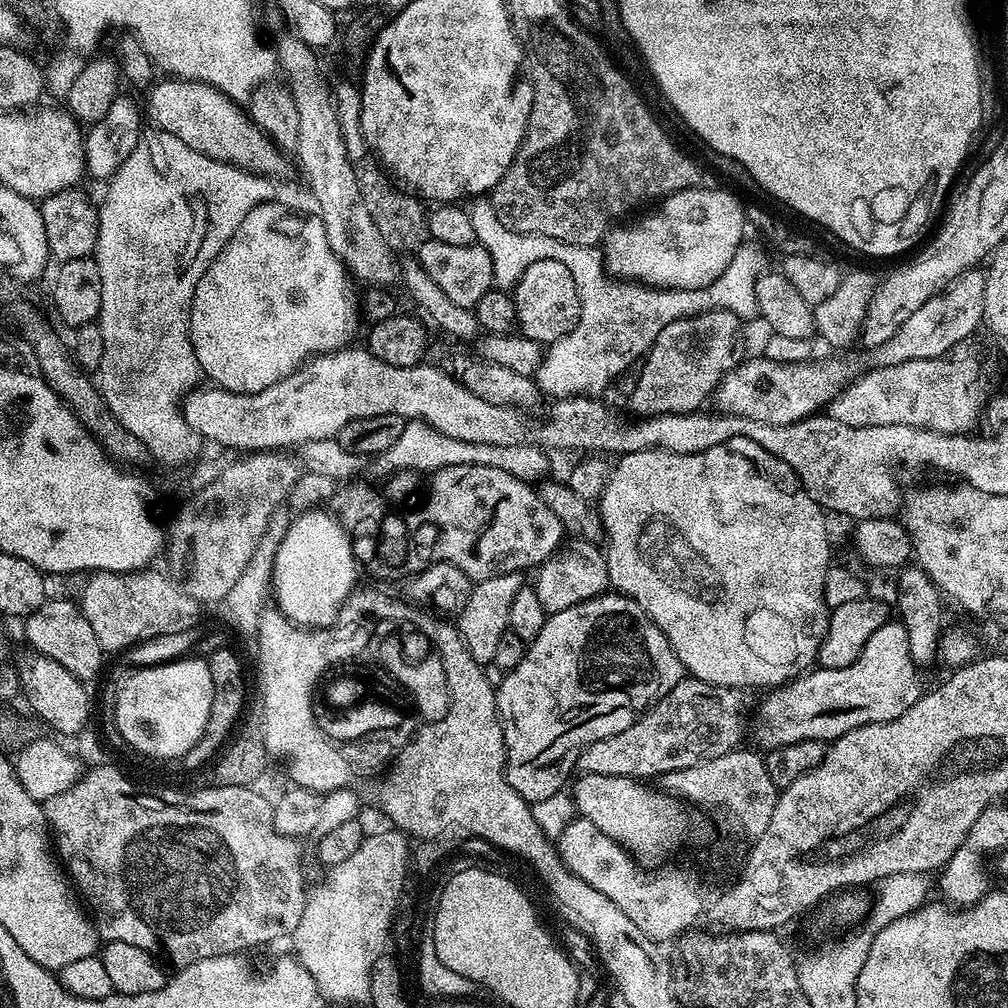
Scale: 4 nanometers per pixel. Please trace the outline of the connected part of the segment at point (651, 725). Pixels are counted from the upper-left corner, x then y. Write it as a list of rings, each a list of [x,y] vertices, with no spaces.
[[[685,678],[678,682],[678,686],[674,686],[674,690],[670,690],[670,694],[666,694],[662,699],[657,700],[655,704],[652,705],[651,708],[648,709],[647,712],[644,713],[643,716],[639,716],[637,720],[634,721],[630,726],[626,726],[626,730],[622,730],[622,734],[614,734],[610,738],[602,738],[598,742],[594,742],[590,746],[586,746],[586,750],[582,750],[582,754],[578,758],[578,762],[576,763],[577,769],[583,774],[610,774],[614,778],[632,778],[634,780],[643,781],[645,778],[644,776],[656,776],[656,778],[663,778],[667,772],[677,772],[678,770],[686,770],[690,766],[698,766],[702,762],[710,762],[714,758],[718,758],[722,754],[726,754],[727,752],[734,752],[737,751],[741,747],[740,739],[743,738],[744,732],[746,736],[746,729],[749,727],[750,724],[750,713],[753,711],[754,708],[754,700],[752,704],[752,696],[753,693],[751,691],[745,690],[743,688],[723,688],[722,686],[718,686],[717,684],[711,684],[710,682],[706,682],[705,680],[697,680],[695,678]]]

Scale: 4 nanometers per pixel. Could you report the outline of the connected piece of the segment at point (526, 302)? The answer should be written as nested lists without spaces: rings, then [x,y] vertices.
[[[534,260],[519,273],[514,291],[516,301],[516,322],[519,335],[537,340],[545,346],[561,340],[580,320],[580,295],[574,282],[574,274],[553,260]]]

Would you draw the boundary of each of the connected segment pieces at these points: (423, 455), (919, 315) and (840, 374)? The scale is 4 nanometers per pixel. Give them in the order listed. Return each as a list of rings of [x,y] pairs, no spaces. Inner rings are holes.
[[[410,420],[405,423],[401,437],[390,449],[370,457],[361,477],[368,482],[377,482],[376,480],[382,479],[381,481],[383,481],[399,471],[426,470],[426,472],[433,472],[445,468],[446,465],[480,465],[504,470],[519,480],[532,484],[543,479],[542,476],[548,468],[547,453],[532,444],[511,444],[510,446],[494,446],[492,444],[492,452],[448,452],[448,444],[452,444],[452,448],[486,448],[489,445],[488,443],[462,442],[460,439],[442,434],[436,428],[429,427],[423,420]],[[504,452],[508,452],[508,460],[504,460]]]
[[[979,267],[970,268],[960,279],[953,280],[947,288],[934,294],[934,298],[930,298],[930,302],[918,306],[918,310],[914,310],[914,314],[910,314],[910,318],[906,318],[906,322],[902,322],[902,326],[894,334],[894,338],[882,342],[882,346],[871,349],[870,356],[876,359],[875,367],[902,366],[902,362],[914,362],[915,360],[939,360],[959,344],[965,343],[969,339],[967,336],[976,327],[981,327],[984,318],[984,295],[986,294],[984,277],[985,273]]]
[[[763,358],[747,360],[724,375],[714,393],[715,407],[723,413],[754,418],[767,424],[793,424],[808,416],[817,415],[821,410],[827,409],[828,403],[854,376],[844,360],[816,358],[793,364]]]

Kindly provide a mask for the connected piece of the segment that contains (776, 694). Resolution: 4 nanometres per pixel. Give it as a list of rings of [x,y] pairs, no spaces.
[[[887,622],[874,631],[852,665],[844,669],[820,666],[771,689],[761,704],[759,701],[750,724],[751,735],[756,735],[764,750],[803,740],[831,742],[858,726],[893,720],[910,710],[920,700],[922,687],[904,625],[895,623]]]

